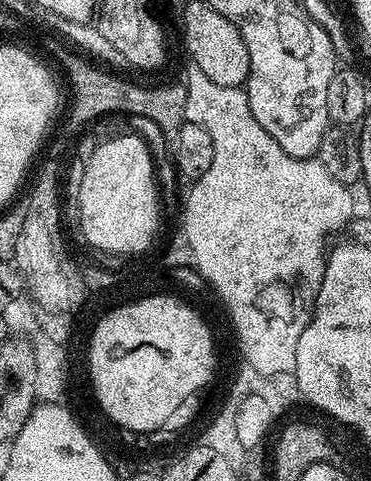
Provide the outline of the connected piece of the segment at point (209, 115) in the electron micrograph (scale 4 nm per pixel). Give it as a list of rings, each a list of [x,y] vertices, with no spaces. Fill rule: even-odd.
[[[196,66],[190,67],[189,77],[184,77],[183,83],[187,94],[186,121],[195,126],[203,126],[203,130],[211,134],[211,142],[215,142],[215,158],[211,161],[211,170],[203,174],[204,180],[193,191],[188,206],[189,240],[193,240],[193,248],[197,248],[197,260],[201,260],[201,268],[205,268],[201,280],[217,291],[218,298],[229,311],[227,316],[230,321],[245,320],[245,350],[241,356],[249,352],[246,361],[250,368],[256,365],[257,368],[264,369],[264,372],[289,368],[293,364],[291,348],[299,345],[299,334],[303,334],[313,317],[315,305],[311,302],[287,302],[285,290],[275,288],[275,284],[269,284],[265,290],[263,264],[269,260],[287,260],[287,256],[291,256],[291,260],[311,266],[315,272],[324,274],[329,235],[340,224],[345,226],[353,220],[351,198],[341,188],[343,182],[326,174],[317,164],[298,163],[289,159],[283,146],[279,146],[279,142],[275,142],[275,138],[271,138],[271,134],[267,134],[259,122],[255,122],[255,114],[251,114],[244,87],[218,86]],[[289,244],[293,244],[293,254],[271,254],[271,250],[283,250],[289,248]],[[257,278],[261,278],[261,282],[245,282]],[[263,298],[275,302],[269,302],[269,306],[263,302],[253,302]]]

